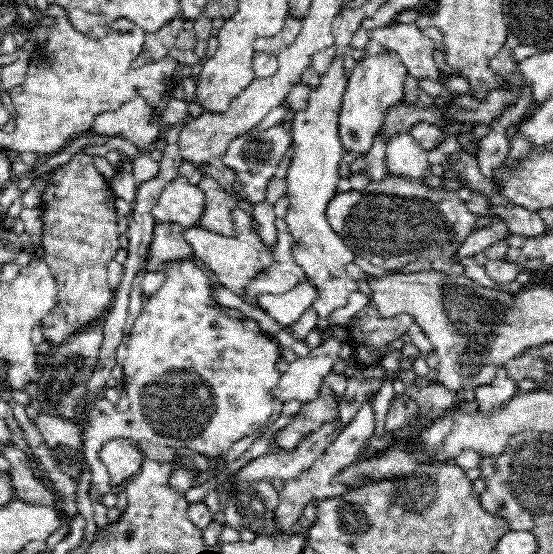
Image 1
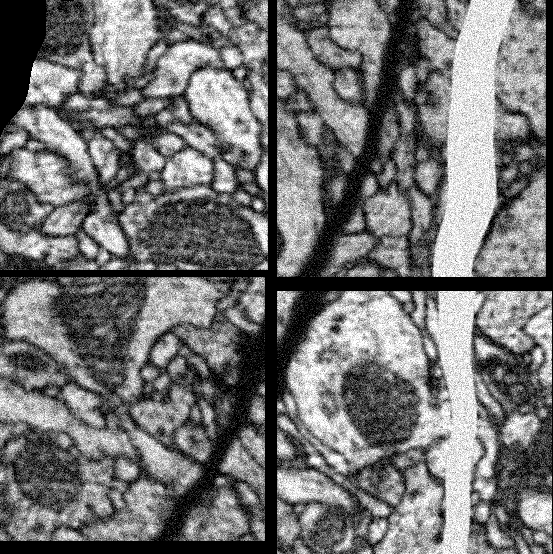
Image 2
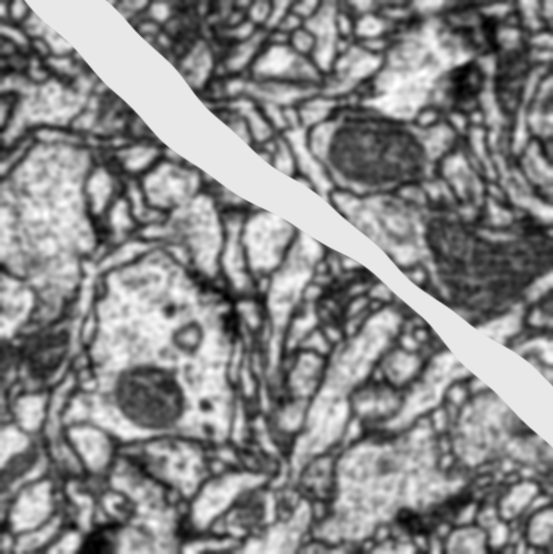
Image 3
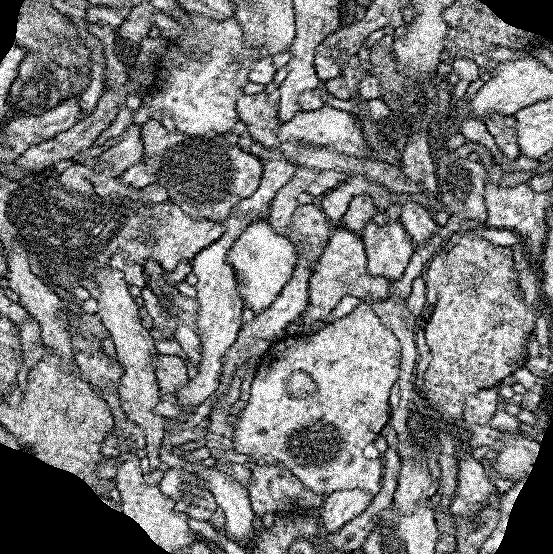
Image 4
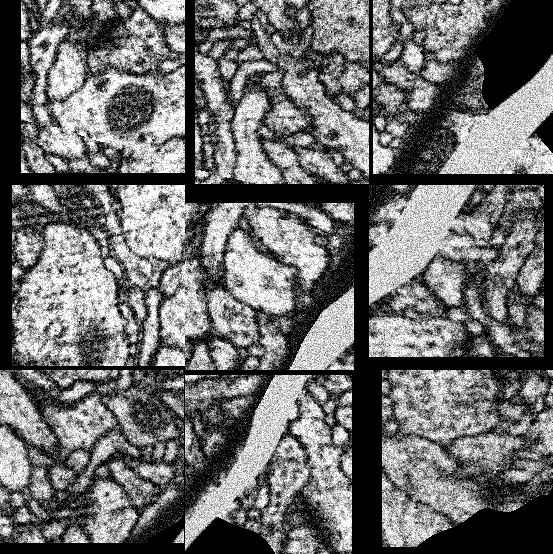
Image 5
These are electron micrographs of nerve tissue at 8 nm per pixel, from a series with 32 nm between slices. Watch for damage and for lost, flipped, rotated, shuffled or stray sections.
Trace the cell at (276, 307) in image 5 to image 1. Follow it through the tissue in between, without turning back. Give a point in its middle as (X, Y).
(283, 308)

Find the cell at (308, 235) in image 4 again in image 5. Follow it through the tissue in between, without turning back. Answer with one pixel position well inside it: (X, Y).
(233, 321)

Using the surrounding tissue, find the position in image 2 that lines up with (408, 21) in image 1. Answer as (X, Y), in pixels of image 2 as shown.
(186, 41)

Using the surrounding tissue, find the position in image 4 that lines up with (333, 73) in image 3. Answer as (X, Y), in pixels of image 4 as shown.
(273, 122)

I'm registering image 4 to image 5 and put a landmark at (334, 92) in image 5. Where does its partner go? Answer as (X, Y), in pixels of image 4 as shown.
(117, 367)

